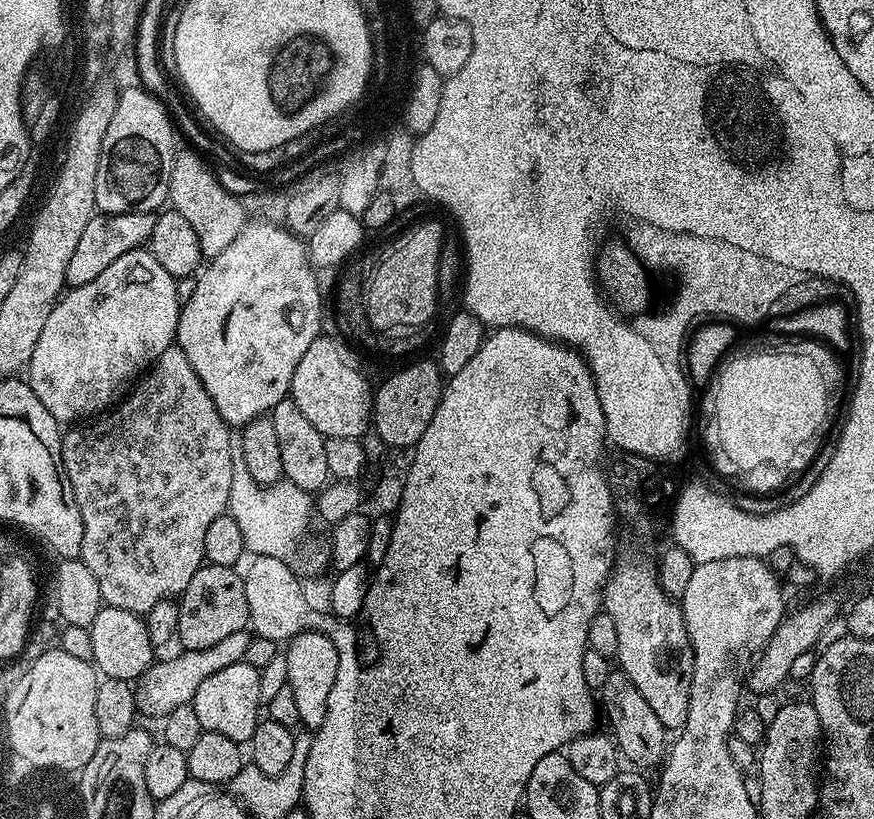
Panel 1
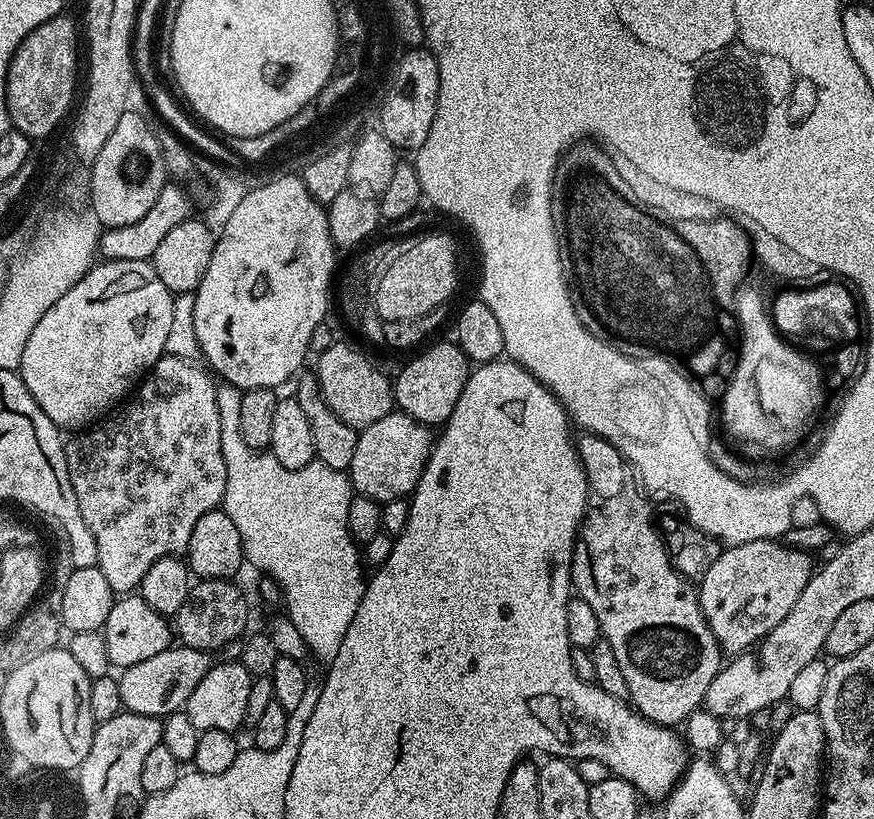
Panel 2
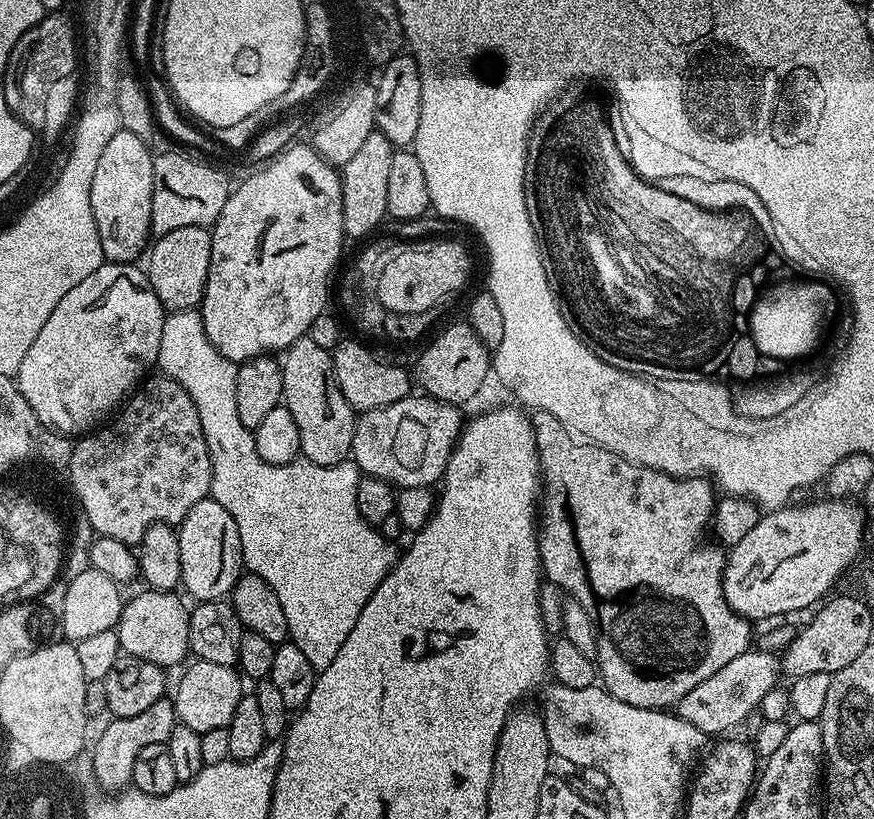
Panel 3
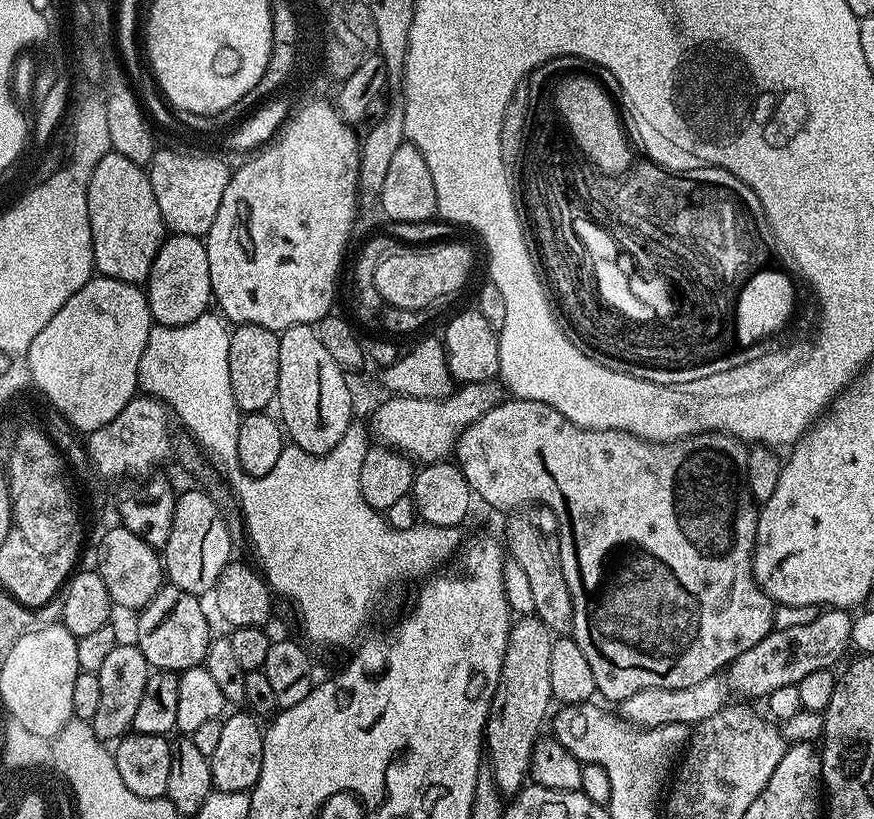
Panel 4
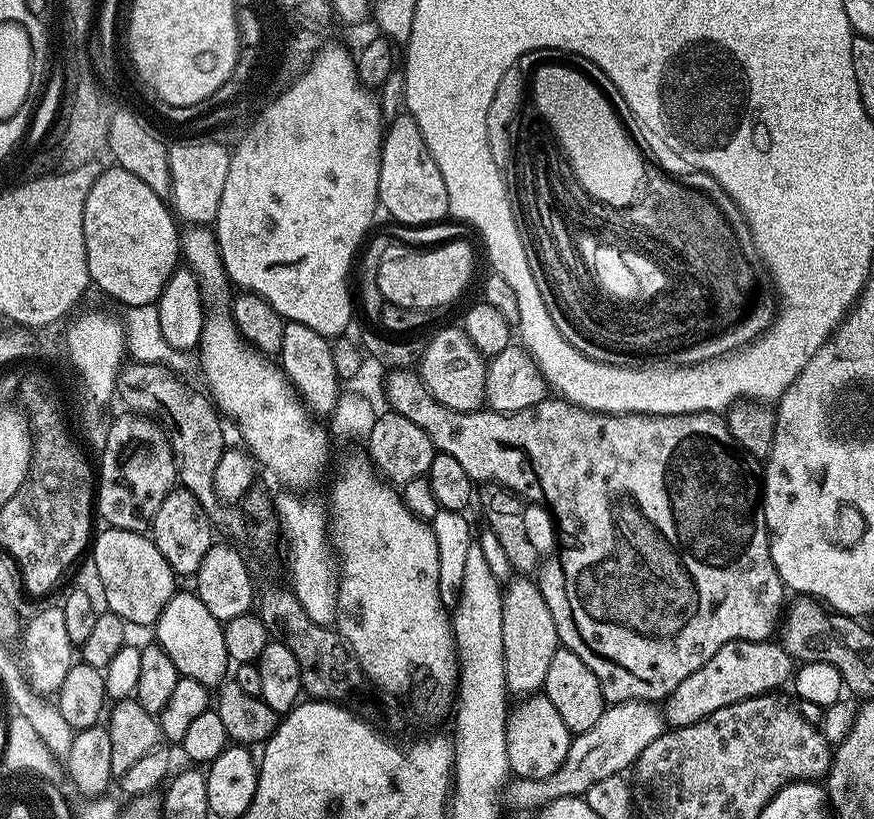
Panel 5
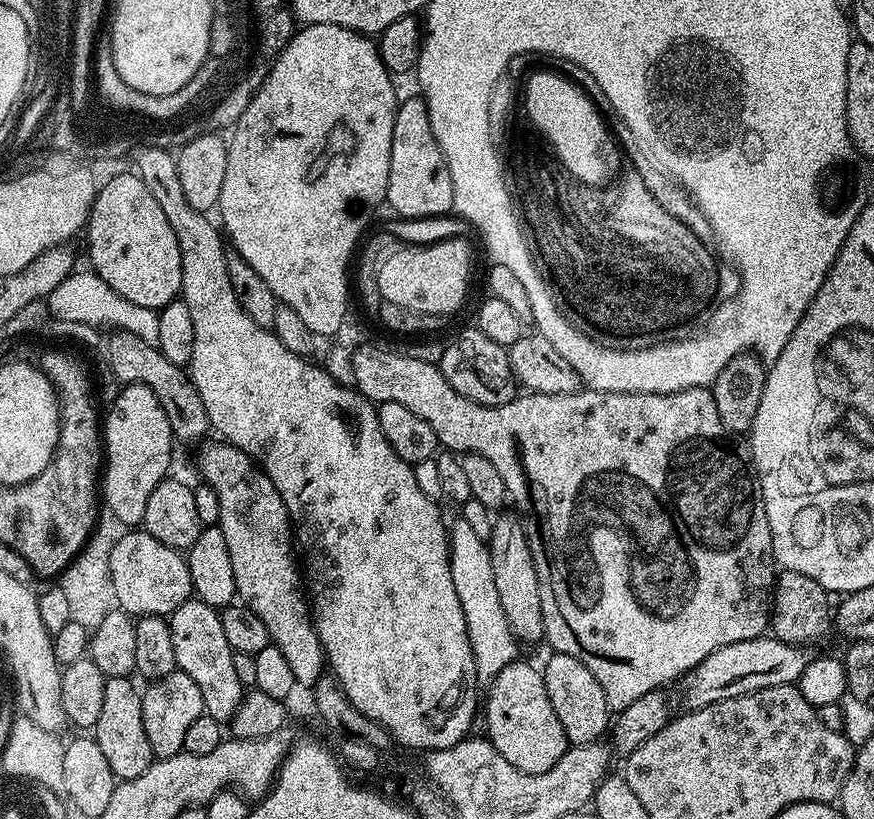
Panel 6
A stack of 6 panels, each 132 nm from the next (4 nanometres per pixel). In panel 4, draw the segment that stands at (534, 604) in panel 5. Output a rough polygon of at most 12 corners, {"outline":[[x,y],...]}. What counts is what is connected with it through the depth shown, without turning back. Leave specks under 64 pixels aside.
{"outline":[[512,625],[484,727],[508,798],[529,779],[554,704],[553,633]]}

